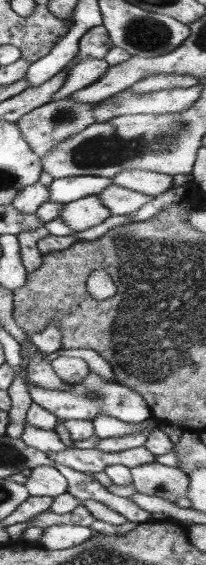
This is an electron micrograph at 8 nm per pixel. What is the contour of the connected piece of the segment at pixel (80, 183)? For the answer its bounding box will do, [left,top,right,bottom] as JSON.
[48,175,112,204]

